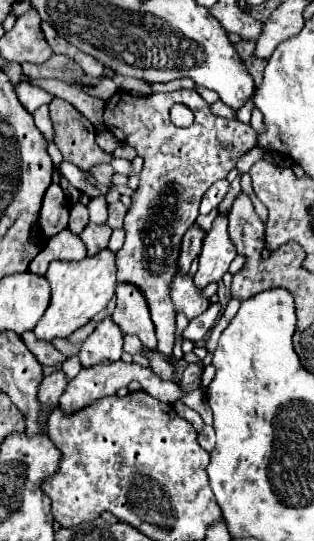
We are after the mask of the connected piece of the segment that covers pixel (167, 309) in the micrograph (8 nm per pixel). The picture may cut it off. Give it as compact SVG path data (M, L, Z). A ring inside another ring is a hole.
M196 90L150 94L146 98L118 92L106 102L104 124L118 142L134 146L138 156L144 160L140 184L132 194L132 204L124 218L126 240L122 250L116 254L116 284L140 286L156 328L156 350L164 356L172 356L172 348L176 342L176 308L170 300L170 284L172 278L178 274L182 236L196 222L198 206L204 192L216 180L226 178L228 172L236 168L238 158L246 154L252 146L256 146L256 132L250 124L244 124L237 119L228 120L214 116L210 112L210 106L196 94ZM176 102L186 104L194 112L192 128L196 126L196 134L192 134L190 126L178 128L170 122L170 108ZM172 182L176 184L176 192L172 188ZM166 190L170 190L172 198L176 194L172 220L166 220L162 216L162 208L156 208L156 204L164 204ZM162 234L170 236L170 250L164 248Z

